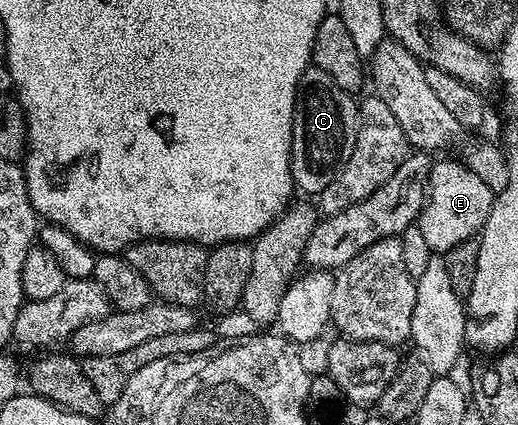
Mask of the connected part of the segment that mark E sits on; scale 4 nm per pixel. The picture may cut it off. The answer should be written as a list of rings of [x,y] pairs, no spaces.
[[[444,159],[433,162],[428,178],[428,197],[420,210],[418,225],[433,253],[447,253],[454,245],[479,236],[490,217],[494,192],[468,168],[467,162]]]

